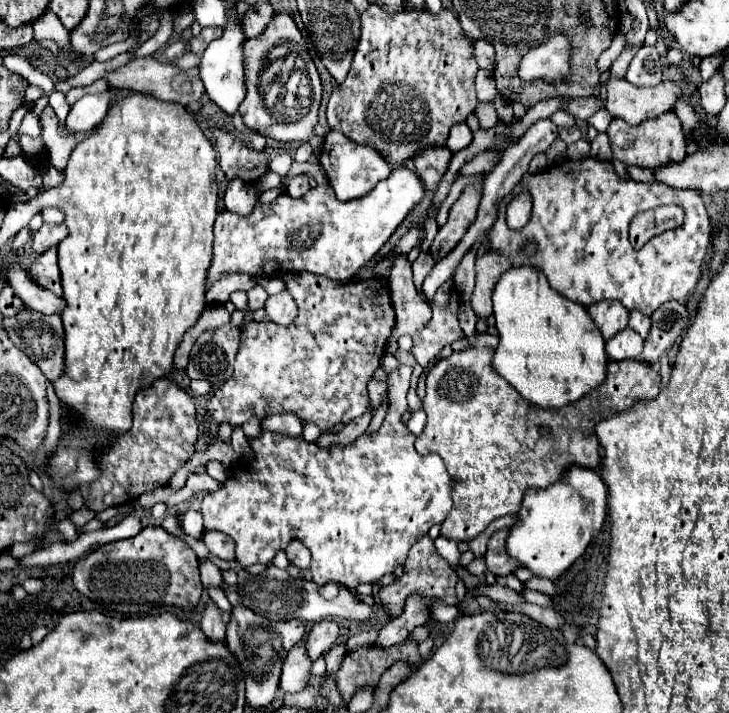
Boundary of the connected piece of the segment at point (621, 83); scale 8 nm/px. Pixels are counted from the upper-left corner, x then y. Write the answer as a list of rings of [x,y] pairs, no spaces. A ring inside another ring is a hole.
[[[609,79],[605,109],[629,125],[639,125],[645,119],[671,111],[679,97],[681,87],[675,81],[663,81],[657,87],[635,87],[625,79]]]

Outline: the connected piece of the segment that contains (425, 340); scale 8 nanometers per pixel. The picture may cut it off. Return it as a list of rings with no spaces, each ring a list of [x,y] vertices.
[[[447,281],[437,289],[433,297],[433,317],[429,325],[413,335],[413,349],[417,363],[427,367],[447,345],[463,337],[463,331],[457,323],[457,309],[459,309],[459,293],[453,291],[453,281]]]

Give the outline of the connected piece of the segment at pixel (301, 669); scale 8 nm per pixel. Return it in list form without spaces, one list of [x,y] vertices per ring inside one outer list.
[[[299,641],[287,655],[283,663],[283,673],[281,673],[281,683],[279,689],[283,693],[299,693],[307,687],[311,677],[311,661],[305,653],[303,641]]]

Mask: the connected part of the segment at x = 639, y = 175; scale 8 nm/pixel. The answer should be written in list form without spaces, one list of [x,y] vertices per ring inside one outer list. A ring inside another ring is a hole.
[[[629,167],[629,175],[635,181],[649,181],[649,183],[655,181],[655,173],[651,169],[645,169],[645,167]]]

